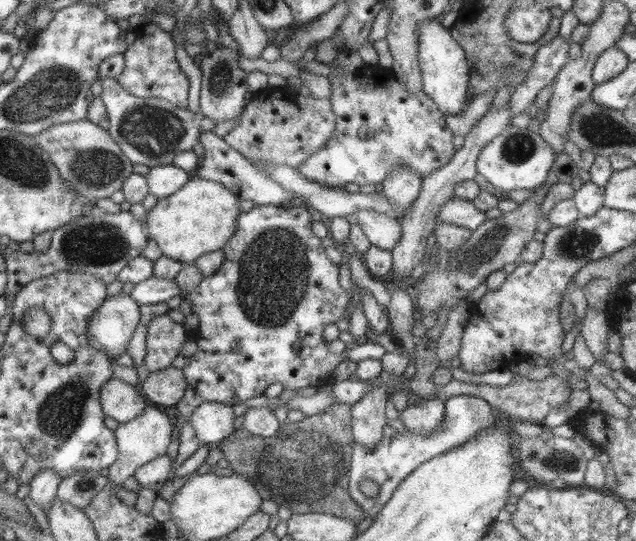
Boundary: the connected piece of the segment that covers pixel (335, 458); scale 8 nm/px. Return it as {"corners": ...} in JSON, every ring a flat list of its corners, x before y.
{"corners":[[335,403,299,422,282,422,271,437,254,436,243,428,233,431,219,442,219,450,229,467,251,483,261,500,273,500,277,506,286,506,292,514,333,515,357,524,364,518,364,512,355,500,351,500,347,490,350,454,354,445,351,428,350,405]]}

